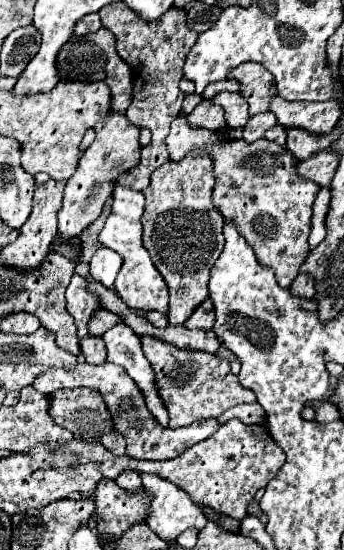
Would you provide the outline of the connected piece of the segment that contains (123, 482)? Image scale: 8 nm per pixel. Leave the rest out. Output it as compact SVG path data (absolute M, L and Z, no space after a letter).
M132 471L120 473L120 477L116 479L116 483L118 483L124 491L128 491L128 493L132 493L132 495L142 493L142 479L140 479L138 473L132 473Z

